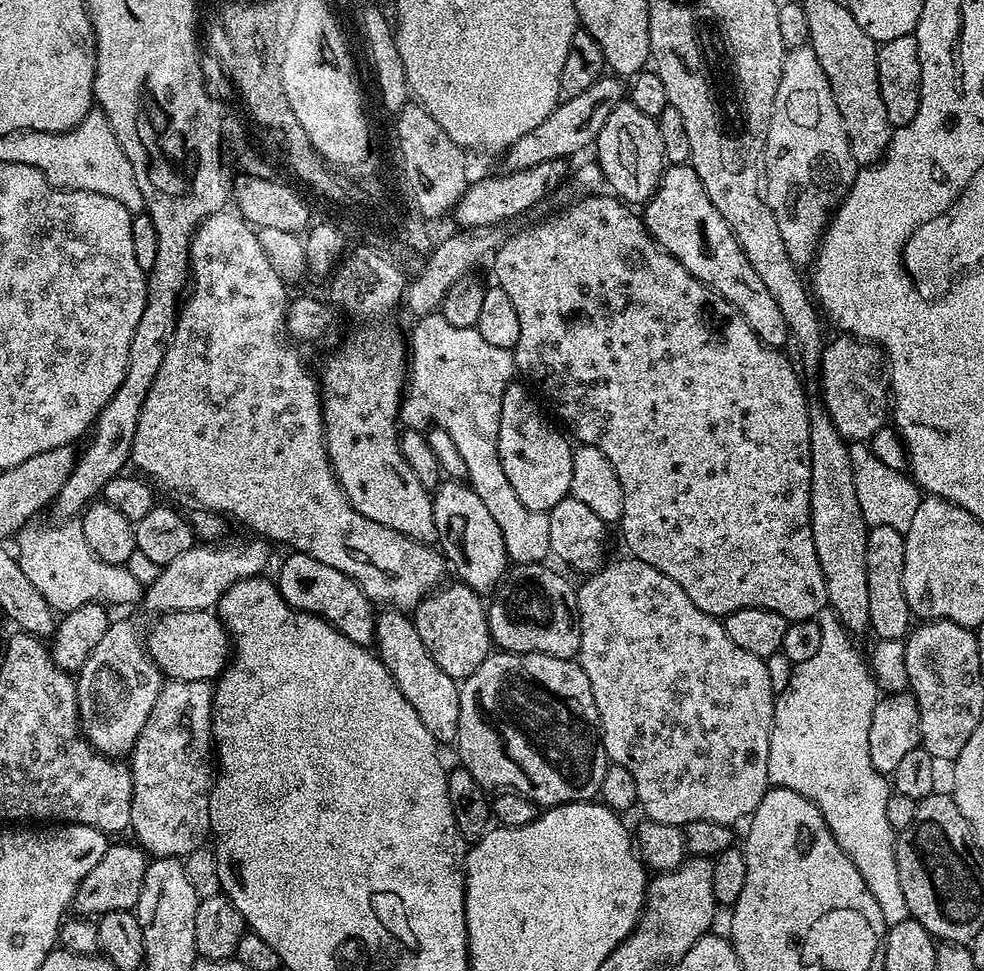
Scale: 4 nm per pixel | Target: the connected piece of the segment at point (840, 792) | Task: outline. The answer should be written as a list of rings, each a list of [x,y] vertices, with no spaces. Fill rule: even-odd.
[[[829,607],[818,617],[822,642],[810,659],[791,669],[784,689],[776,692],[768,759],[769,785],[802,794],[822,814],[834,842],[858,866],[870,886],[885,925],[909,919],[906,897],[898,882],[895,828],[886,819],[890,780],[870,762],[870,718],[878,699],[866,658],[856,649],[853,633]]]

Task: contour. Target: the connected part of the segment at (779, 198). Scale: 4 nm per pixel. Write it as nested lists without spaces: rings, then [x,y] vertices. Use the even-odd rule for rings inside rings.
[[[810,46],[787,49],[782,78],[772,107],[768,137],[764,143],[762,188],[774,218],[778,218],[778,230],[782,234],[782,242],[786,242],[786,254],[790,254],[796,265],[808,266],[813,263],[824,229],[828,227],[837,204],[848,195],[848,187],[854,182],[857,171],[858,165],[850,154],[846,130],[842,126],[842,114],[838,114],[830,82],[826,82],[826,74],[822,74],[822,66],[818,66],[814,50]]]

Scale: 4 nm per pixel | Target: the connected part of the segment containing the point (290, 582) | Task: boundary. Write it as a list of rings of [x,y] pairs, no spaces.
[[[289,551],[288,557],[280,564],[280,573],[274,576],[276,589],[291,608],[320,616],[327,624],[332,624],[350,642],[371,649],[376,642],[377,609],[368,595],[360,589],[358,582],[351,580],[342,570],[334,570],[334,566],[326,566],[326,562],[318,562],[301,552]]]

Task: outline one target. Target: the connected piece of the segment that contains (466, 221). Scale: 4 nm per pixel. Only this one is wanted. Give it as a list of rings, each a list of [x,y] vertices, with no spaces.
[[[561,158],[551,162],[542,162],[536,168],[527,168],[521,172],[511,172],[504,176],[488,176],[485,180],[469,183],[464,196],[456,203],[454,217],[464,230],[473,228],[495,228],[503,225],[503,220],[512,220],[523,212],[528,212],[548,192],[548,187],[556,188],[564,179],[569,179],[569,161]]]

